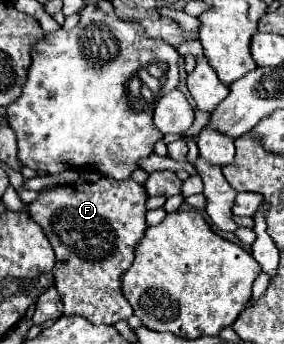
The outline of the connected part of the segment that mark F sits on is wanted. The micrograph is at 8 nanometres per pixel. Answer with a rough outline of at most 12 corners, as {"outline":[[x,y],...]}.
{"outline":[[101,177],[29,203],[65,315],[133,315],[119,277],[147,229],[143,185]]}

